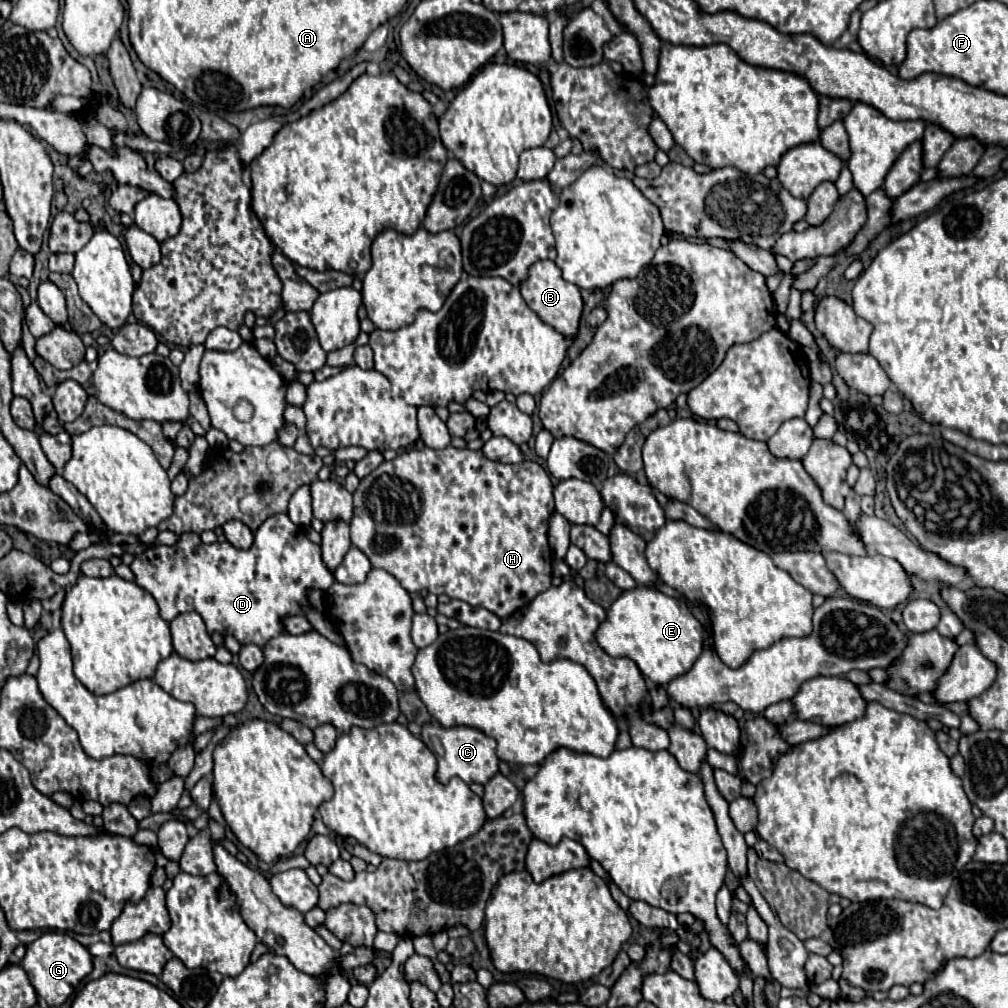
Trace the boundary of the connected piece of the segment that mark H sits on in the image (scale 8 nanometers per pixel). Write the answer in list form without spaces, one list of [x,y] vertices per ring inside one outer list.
[[[447,446],[445,450],[411,448],[403,454],[399,454],[395,460],[383,462],[379,468],[375,468],[369,476],[365,476],[361,480],[359,488],[353,494],[355,510],[353,510],[353,520],[351,520],[351,542],[361,552],[365,552],[365,556],[371,560],[373,568],[383,568],[383,570],[391,572],[409,594],[421,592],[421,590],[427,590],[435,596],[447,594],[449,598],[463,600],[471,606],[483,606],[503,620],[503,618],[509,618],[509,614],[513,614],[517,608],[523,608],[525,604],[529,604],[539,592],[545,592],[551,588],[551,558],[553,558],[553,554],[551,554],[551,548],[547,542],[549,516],[553,514],[551,490],[553,490],[551,480],[549,480],[547,472],[537,462],[523,460],[521,464],[501,464],[501,462],[487,460],[483,456],[483,452],[479,452],[479,450],[477,452],[467,450],[467,448],[459,450],[453,446]]]

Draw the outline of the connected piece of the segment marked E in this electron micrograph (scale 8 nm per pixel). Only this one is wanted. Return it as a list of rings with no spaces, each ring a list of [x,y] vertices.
[[[637,586],[633,590],[625,590],[607,610],[607,618],[597,628],[595,638],[597,638],[597,644],[609,656],[631,658],[639,666],[639,670],[645,678],[649,678],[651,682],[661,684],[661,686],[667,684],[669,680],[677,678],[679,674],[687,672],[703,650],[703,628],[701,628],[699,620],[687,610],[687,606],[683,602],[679,602],[671,596],[665,596],[659,590],[647,588],[647,586]]]

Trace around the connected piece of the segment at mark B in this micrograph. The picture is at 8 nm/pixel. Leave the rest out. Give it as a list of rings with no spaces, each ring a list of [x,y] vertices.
[[[551,260],[537,262],[529,268],[529,278],[521,284],[521,296],[527,306],[549,326],[553,326],[559,334],[573,340],[579,334],[581,314],[583,314],[583,298],[575,284],[569,284],[561,278],[561,270]]]

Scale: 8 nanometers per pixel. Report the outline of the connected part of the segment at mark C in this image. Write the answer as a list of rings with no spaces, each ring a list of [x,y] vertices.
[[[429,722],[421,726],[421,740],[425,746],[435,754],[437,758],[437,782],[447,784],[453,776],[459,776],[463,782],[479,782],[485,784],[491,776],[497,774],[499,758],[495,754],[497,742],[489,736],[485,736],[481,730],[471,728],[471,726],[453,726],[453,728],[443,728],[437,722]]]

